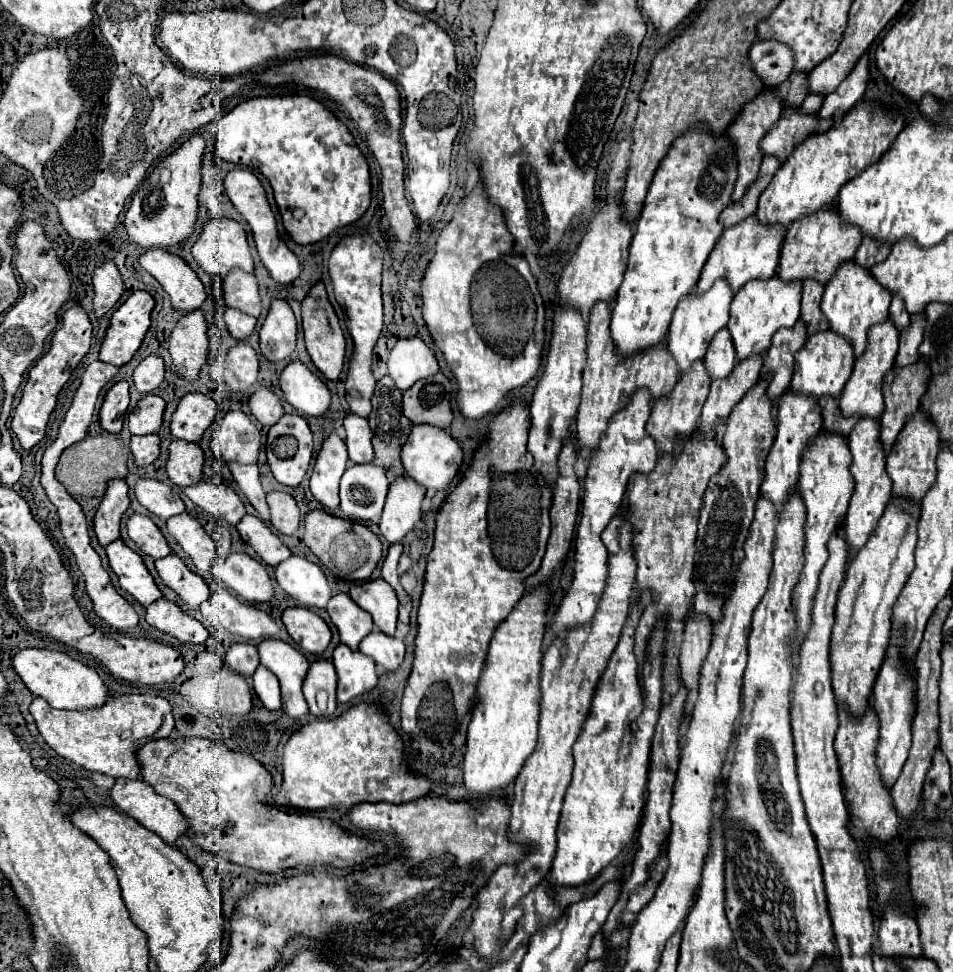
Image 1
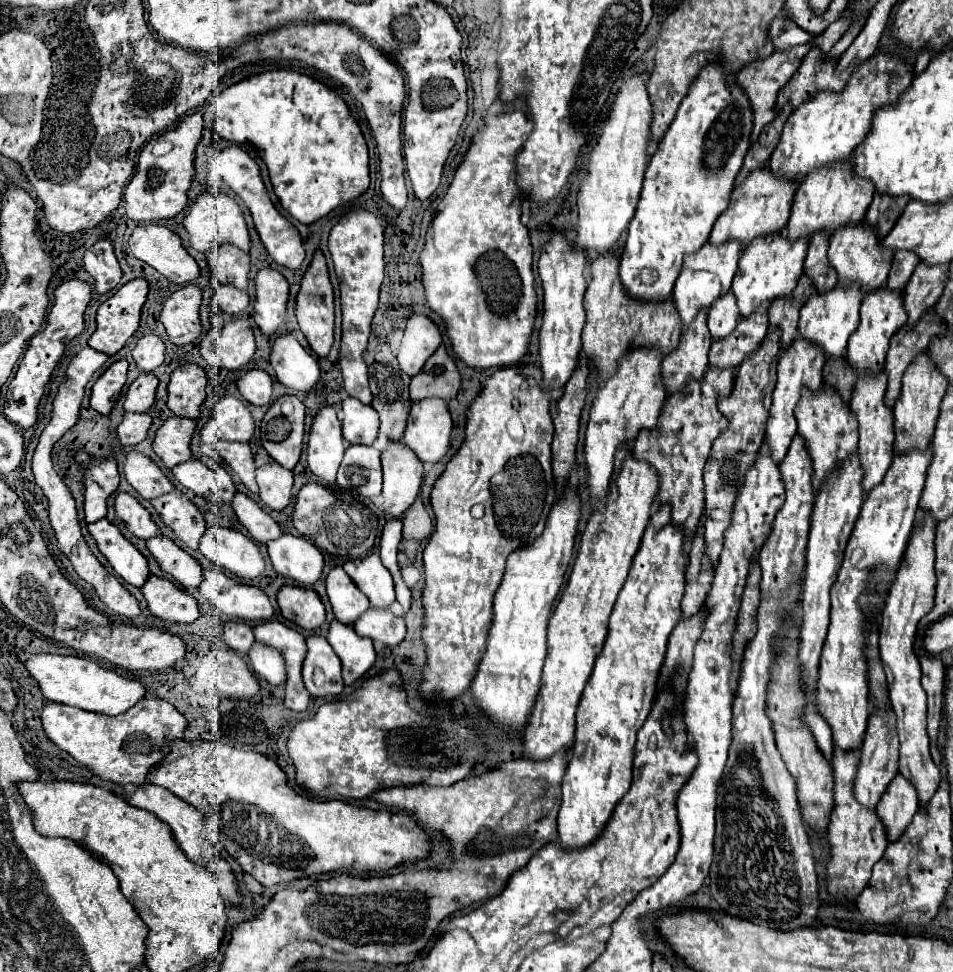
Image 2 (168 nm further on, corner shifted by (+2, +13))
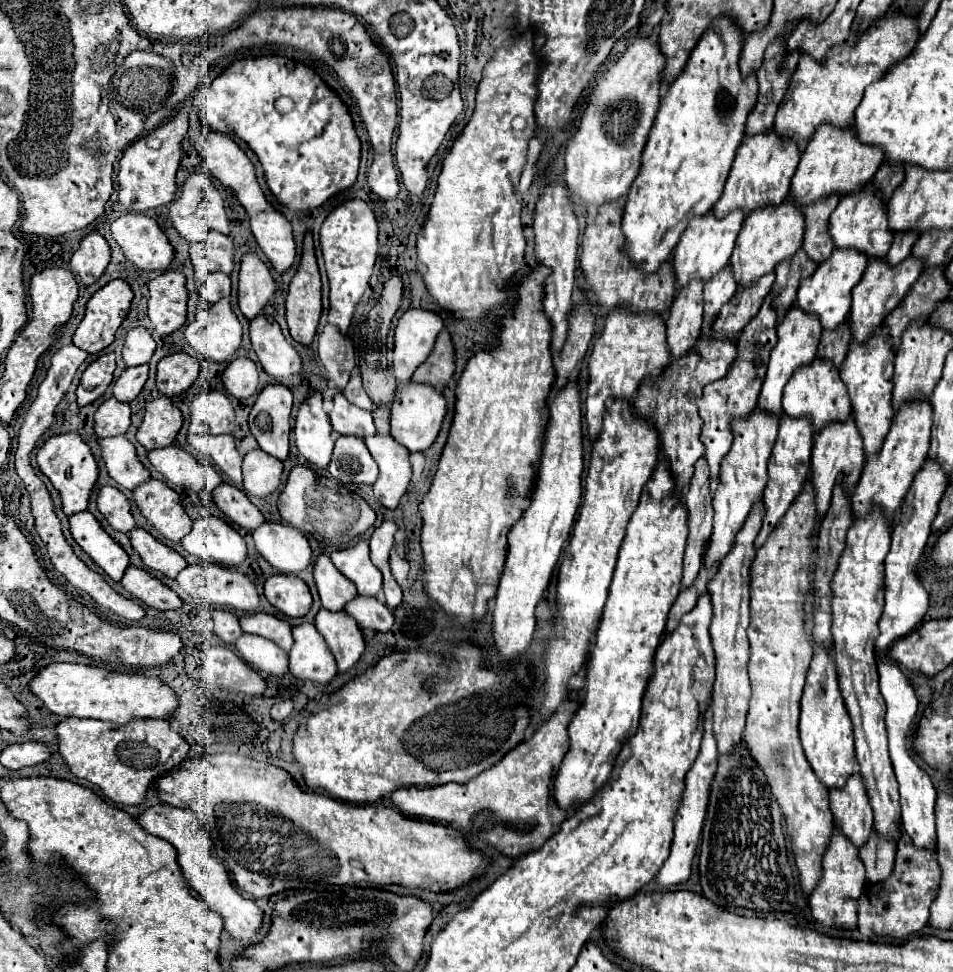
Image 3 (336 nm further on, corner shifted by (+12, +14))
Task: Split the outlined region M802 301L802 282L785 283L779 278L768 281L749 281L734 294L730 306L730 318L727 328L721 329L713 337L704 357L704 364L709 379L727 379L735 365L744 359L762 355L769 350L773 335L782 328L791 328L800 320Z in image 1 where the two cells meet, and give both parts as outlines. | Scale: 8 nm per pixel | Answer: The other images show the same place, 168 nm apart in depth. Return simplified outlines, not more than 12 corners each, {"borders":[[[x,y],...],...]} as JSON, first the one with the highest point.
{"borders":[[[749,281],[727,325],[738,362],[800,320],[802,282]],[[728,328],[704,357],[709,379],[727,379],[738,363]]]}

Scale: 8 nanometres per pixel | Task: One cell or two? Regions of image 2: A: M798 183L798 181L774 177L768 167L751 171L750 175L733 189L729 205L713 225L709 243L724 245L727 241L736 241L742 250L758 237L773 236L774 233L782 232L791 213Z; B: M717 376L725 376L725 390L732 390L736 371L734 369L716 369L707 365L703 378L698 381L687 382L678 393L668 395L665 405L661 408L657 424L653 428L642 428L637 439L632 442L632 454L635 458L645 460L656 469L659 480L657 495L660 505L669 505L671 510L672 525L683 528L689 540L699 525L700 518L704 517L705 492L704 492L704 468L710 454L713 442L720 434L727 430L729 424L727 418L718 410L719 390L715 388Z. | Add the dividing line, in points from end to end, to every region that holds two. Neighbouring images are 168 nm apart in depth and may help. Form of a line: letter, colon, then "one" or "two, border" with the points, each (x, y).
A: one
B: one

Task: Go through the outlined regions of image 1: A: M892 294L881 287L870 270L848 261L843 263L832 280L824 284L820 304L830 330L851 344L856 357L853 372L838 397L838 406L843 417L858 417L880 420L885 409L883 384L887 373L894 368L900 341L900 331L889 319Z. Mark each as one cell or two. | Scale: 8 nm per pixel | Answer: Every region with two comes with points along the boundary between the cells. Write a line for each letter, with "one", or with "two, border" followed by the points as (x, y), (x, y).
A: two, border (887, 320), (873, 324), (870, 327), (867, 333), (866, 347), (857, 358)

